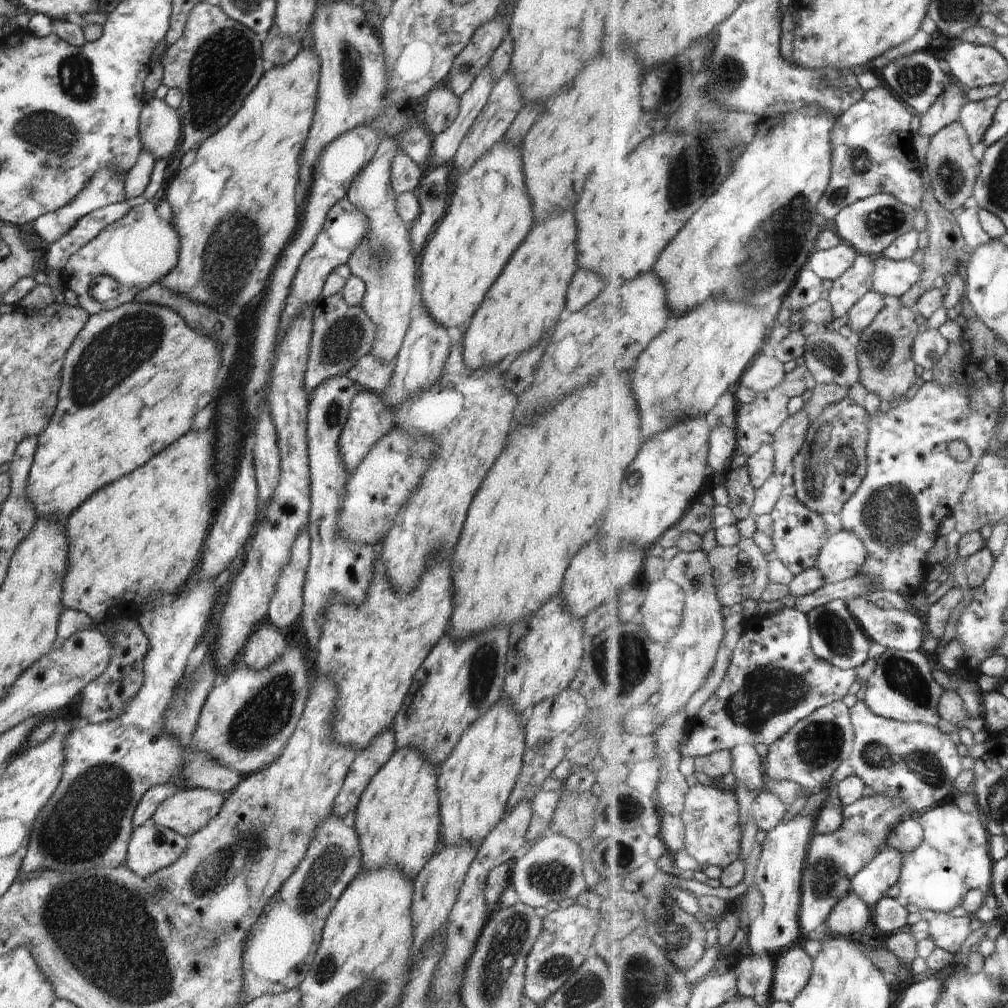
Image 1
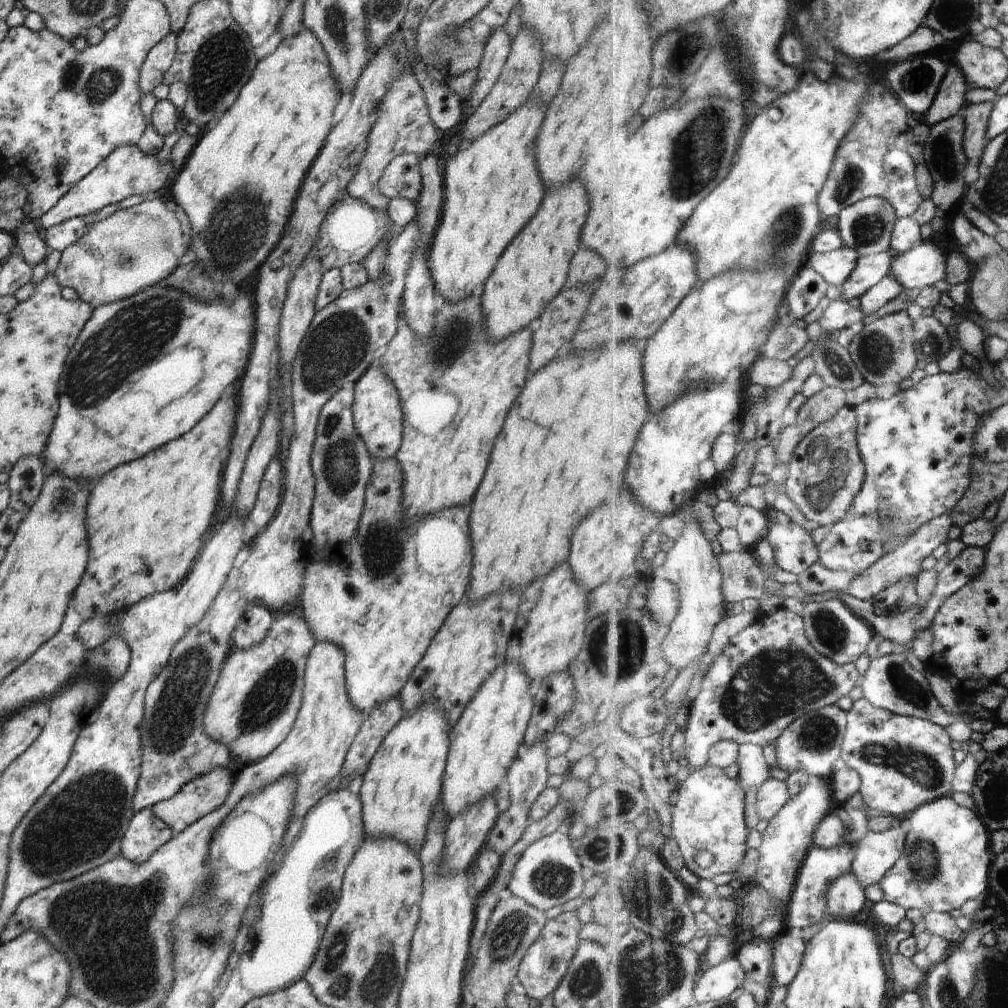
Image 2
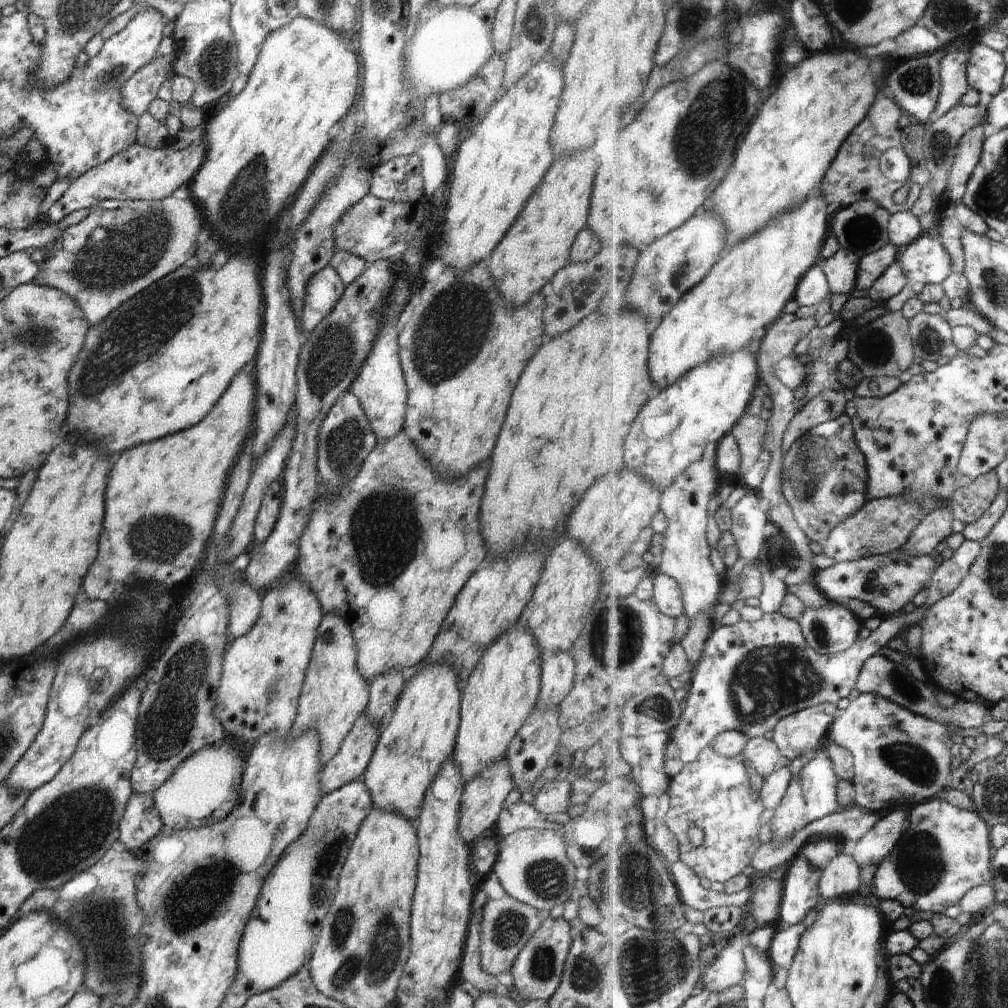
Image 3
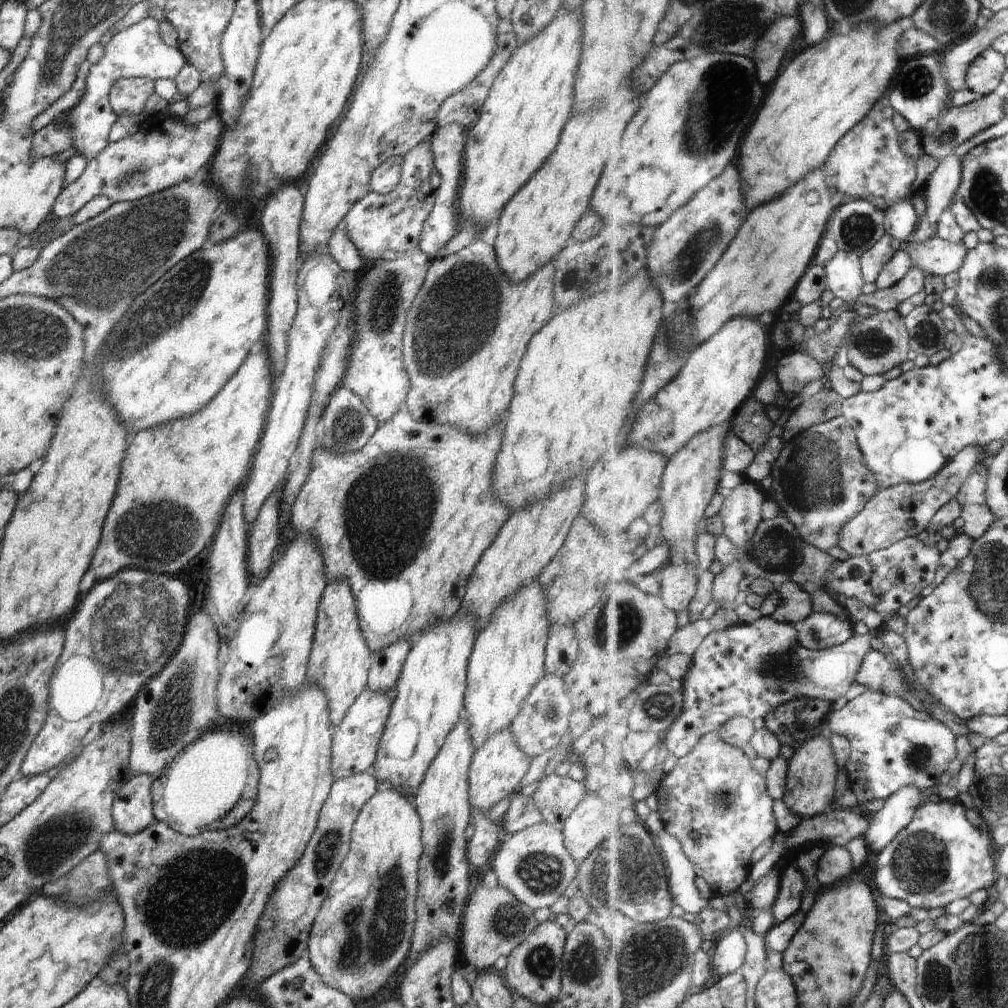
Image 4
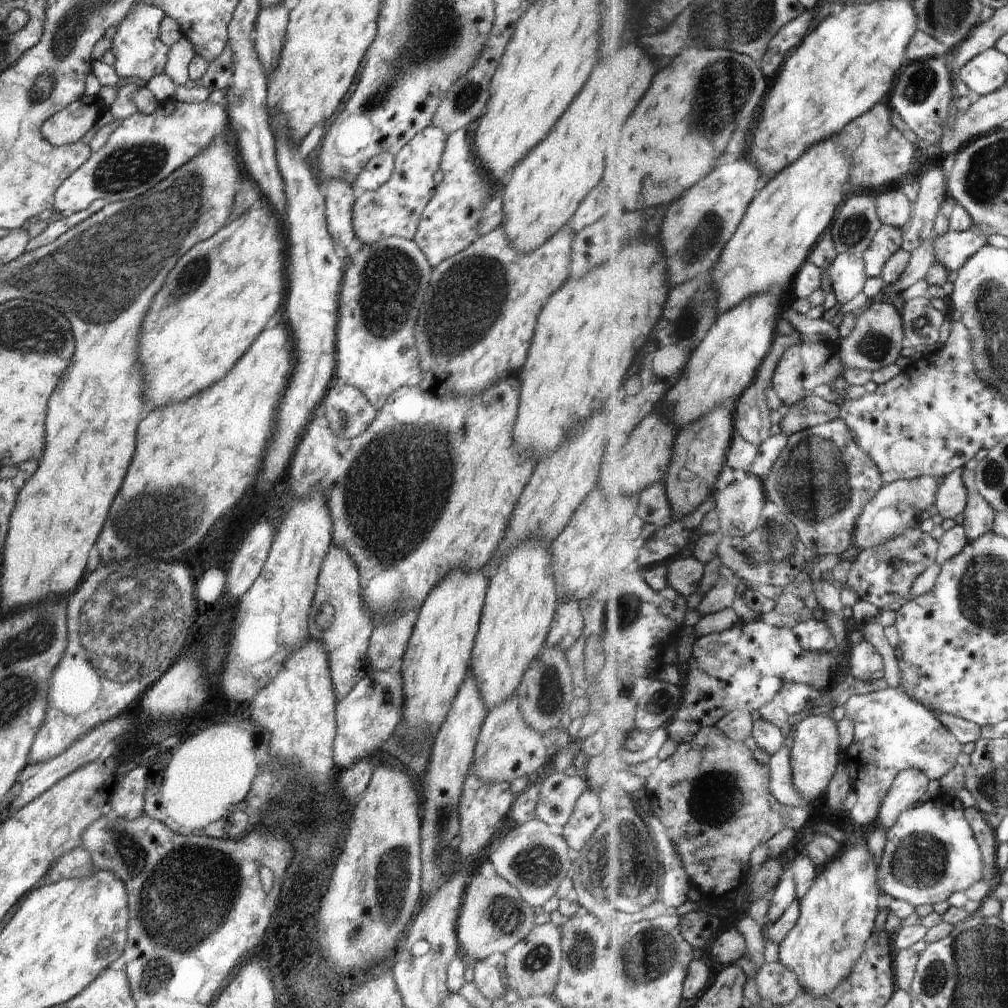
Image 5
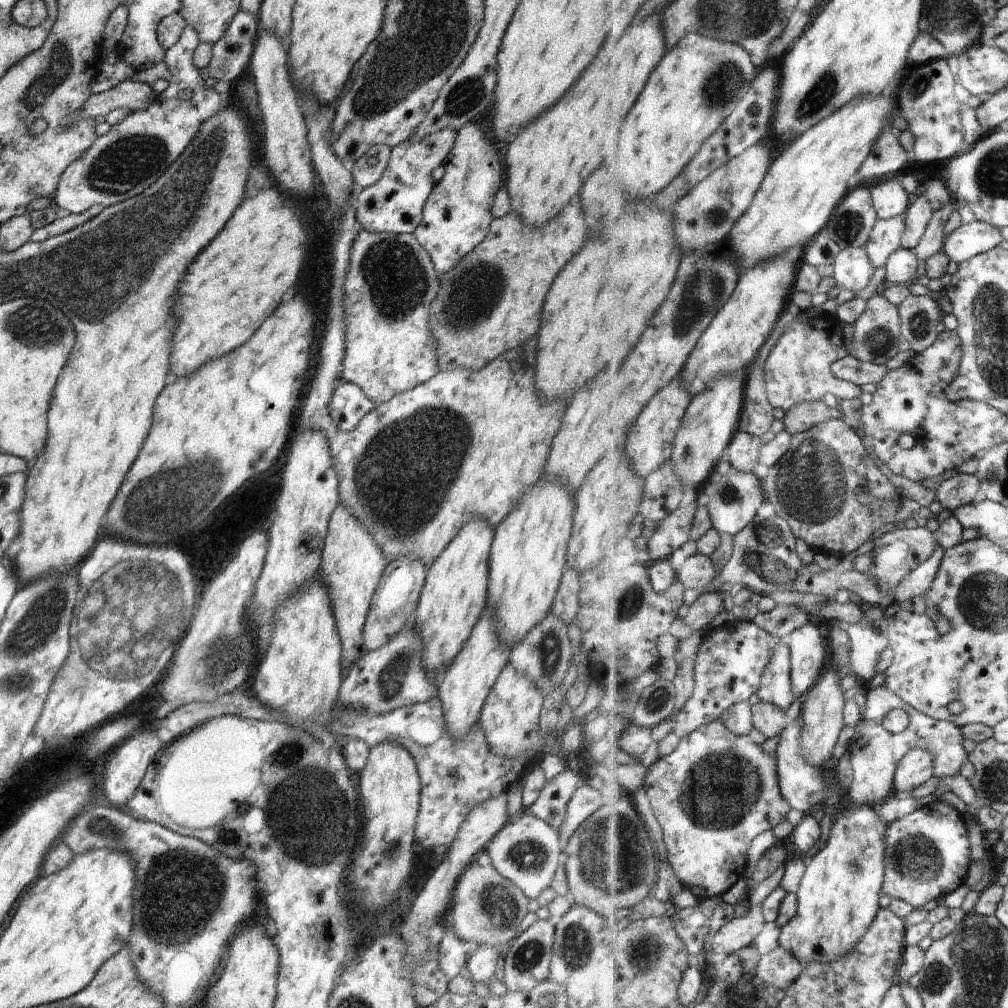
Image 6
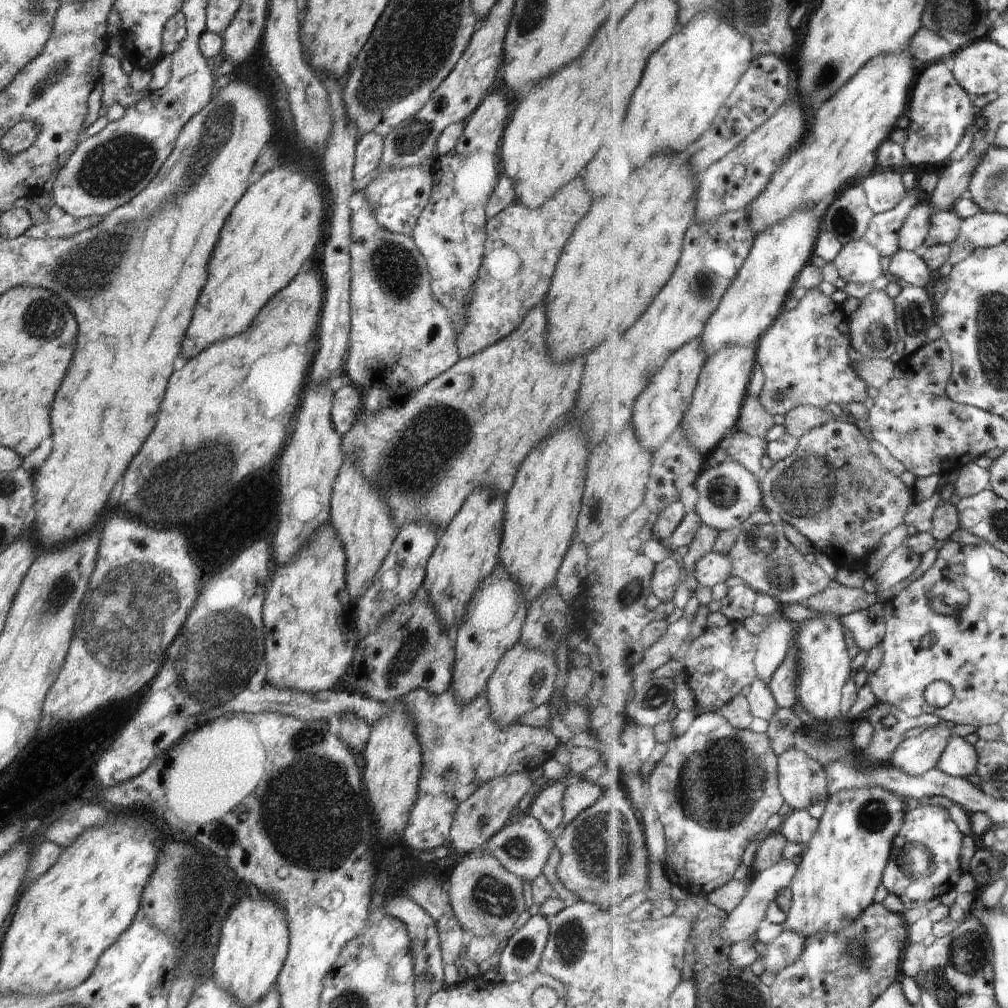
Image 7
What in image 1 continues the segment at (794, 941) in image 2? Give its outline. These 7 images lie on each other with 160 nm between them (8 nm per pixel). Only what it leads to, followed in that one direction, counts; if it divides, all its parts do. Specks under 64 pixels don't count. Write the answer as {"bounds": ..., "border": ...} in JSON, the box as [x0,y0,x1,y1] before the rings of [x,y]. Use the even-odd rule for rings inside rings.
{"bounds":[772,943,814,1003],"border":[[[802,943],[786,949],[778,958],[772,996],[778,1002],[794,1003],[812,979],[814,959]]]}

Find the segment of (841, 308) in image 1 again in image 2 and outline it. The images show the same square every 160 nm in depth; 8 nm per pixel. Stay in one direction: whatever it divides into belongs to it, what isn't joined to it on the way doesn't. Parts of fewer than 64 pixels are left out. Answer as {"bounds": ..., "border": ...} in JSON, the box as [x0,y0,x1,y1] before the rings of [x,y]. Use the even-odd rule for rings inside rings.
{"bounds":[840,250,896,302],"border":[[[893,250],[875,255],[861,255],[854,274],[840,287],[840,299],[850,302],[852,298],[864,297],[891,274],[894,256],[896,253]]]}

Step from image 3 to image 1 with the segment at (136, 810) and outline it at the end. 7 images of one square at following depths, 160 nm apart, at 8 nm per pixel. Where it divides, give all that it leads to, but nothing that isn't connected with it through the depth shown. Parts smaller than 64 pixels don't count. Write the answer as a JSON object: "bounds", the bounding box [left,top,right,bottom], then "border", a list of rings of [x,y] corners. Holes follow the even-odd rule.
{"bounds":[126,819,188,878],"border":[[[150,819],[142,826],[133,828],[127,847],[126,867],[134,874],[146,878],[176,862],[188,848],[186,837],[157,826]]]}

